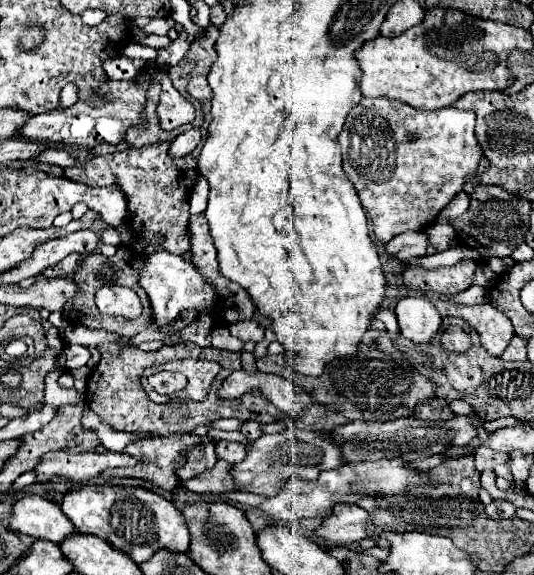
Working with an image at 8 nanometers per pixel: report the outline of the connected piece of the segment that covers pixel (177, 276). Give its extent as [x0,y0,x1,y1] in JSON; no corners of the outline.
[138,251,214,327]

